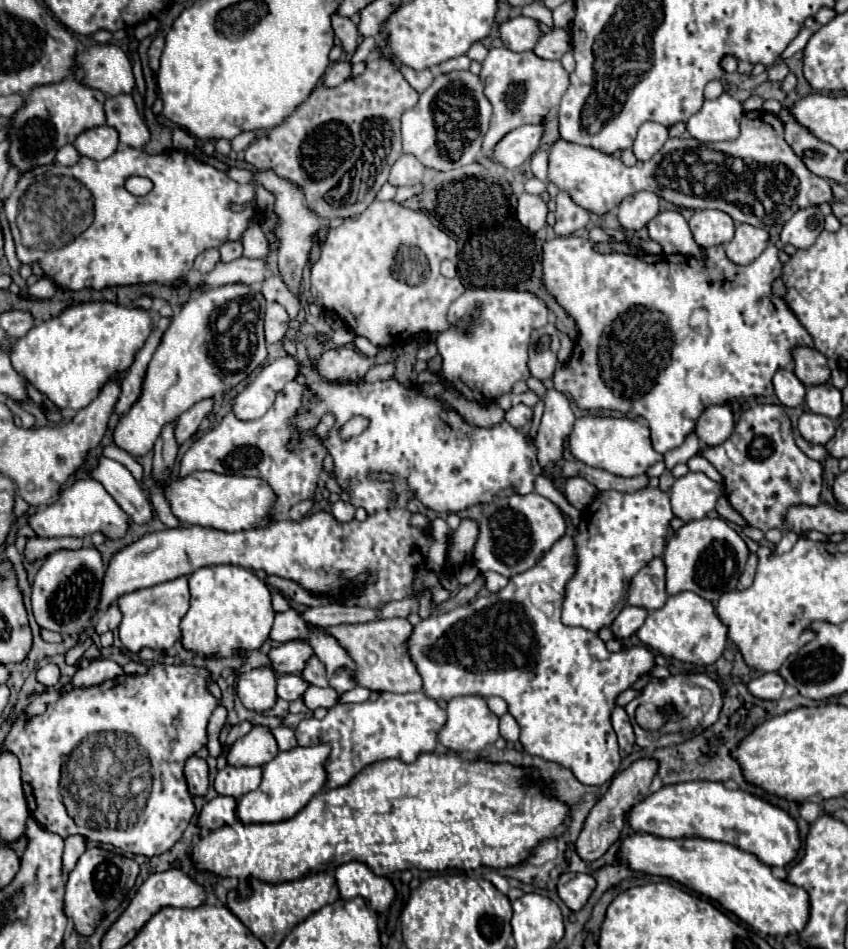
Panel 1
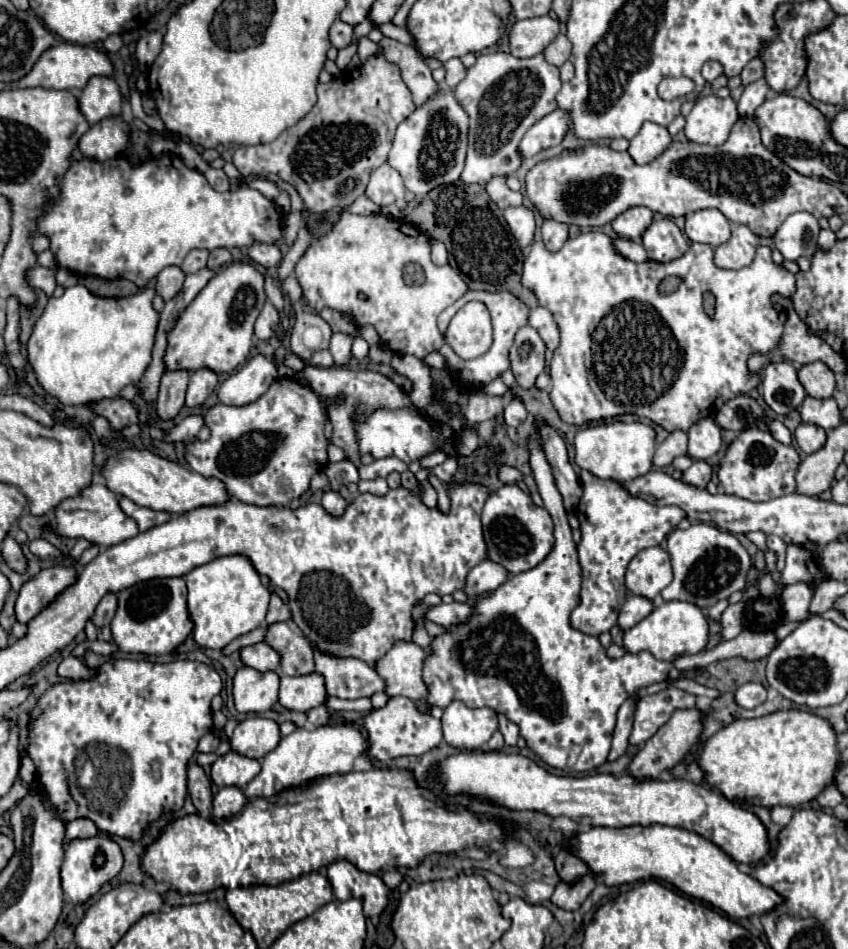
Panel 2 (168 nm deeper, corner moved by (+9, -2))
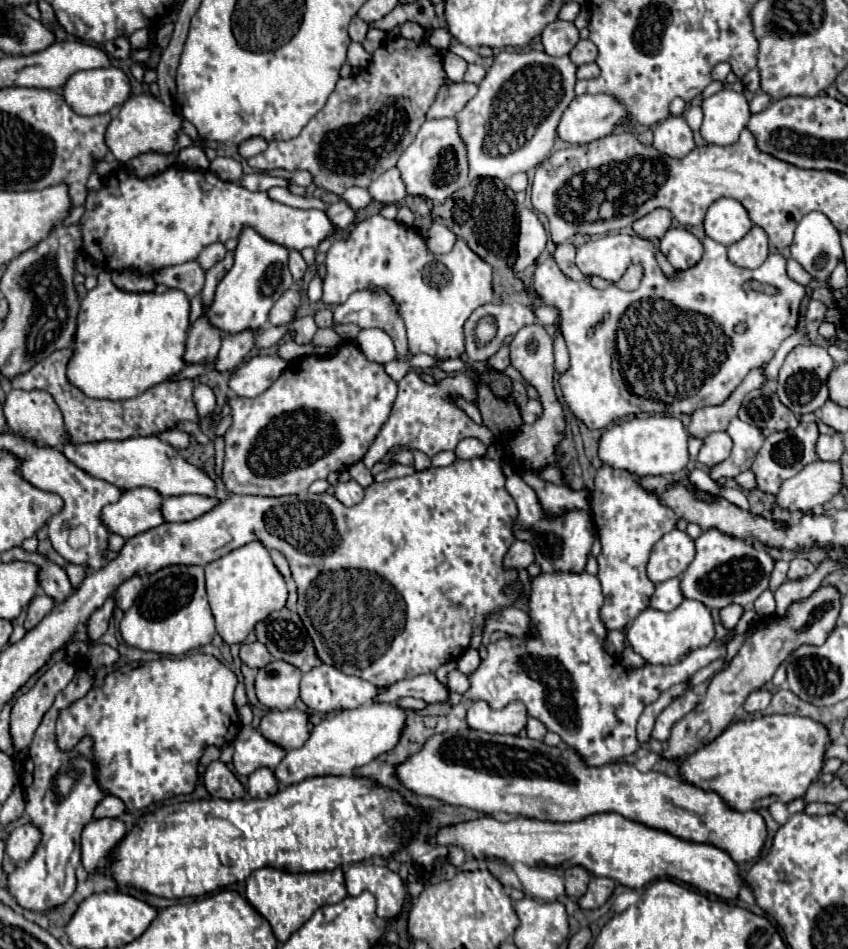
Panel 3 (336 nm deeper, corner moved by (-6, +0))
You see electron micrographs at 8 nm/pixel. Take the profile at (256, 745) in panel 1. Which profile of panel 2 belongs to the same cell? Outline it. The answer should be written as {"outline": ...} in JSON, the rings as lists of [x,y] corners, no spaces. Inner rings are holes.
{"outline":[[[253,716],[239,722],[235,728],[231,736],[231,750],[253,760],[263,760],[263,756],[271,752],[279,740],[279,726],[273,720]]]}

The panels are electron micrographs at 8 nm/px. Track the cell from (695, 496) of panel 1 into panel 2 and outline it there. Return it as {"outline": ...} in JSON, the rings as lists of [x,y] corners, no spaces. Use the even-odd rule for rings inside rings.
{"outline":[[[693,462],[685,472],[683,472],[683,482],[689,482],[691,486],[701,486],[707,488],[711,480],[711,468],[705,462]]]}

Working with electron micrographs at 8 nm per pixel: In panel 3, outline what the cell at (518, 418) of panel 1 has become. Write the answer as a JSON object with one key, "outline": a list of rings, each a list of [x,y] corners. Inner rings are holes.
{"outline":[[[528,400],[528,404],[520,408],[520,414],[522,414],[522,420],[526,424],[536,422],[542,416],[542,404],[540,404],[540,400]]]}

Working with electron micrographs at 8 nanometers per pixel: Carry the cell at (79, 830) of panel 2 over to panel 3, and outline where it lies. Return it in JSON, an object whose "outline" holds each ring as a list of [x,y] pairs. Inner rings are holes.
{"outline":[[[108,794],[94,810],[94,818],[120,818],[124,814],[126,806],[120,798]]]}

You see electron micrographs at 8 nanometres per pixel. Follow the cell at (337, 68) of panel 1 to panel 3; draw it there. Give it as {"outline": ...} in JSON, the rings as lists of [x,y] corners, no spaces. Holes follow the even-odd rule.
{"outline":[[[370,28],[368,34],[366,34],[366,38],[364,38],[364,42],[362,42],[364,50],[366,50],[366,52],[374,52],[374,50],[386,40],[386,36],[388,36],[388,32],[378,30],[378,28]]]}

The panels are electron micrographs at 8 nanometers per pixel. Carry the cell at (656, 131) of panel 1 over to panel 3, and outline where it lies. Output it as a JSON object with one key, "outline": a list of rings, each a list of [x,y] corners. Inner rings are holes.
{"outline":[[[670,116],[654,128],[652,146],[670,158],[684,158],[696,144],[692,138],[692,130],[684,122],[684,118]]]}

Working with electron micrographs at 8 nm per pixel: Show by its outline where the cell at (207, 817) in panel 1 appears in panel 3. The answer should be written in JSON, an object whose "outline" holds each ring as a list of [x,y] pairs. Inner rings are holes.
{"outline":[[[258,768],[248,778],[248,794],[252,798],[268,798],[276,794],[278,788],[280,788],[280,782],[276,780],[272,768]]]}

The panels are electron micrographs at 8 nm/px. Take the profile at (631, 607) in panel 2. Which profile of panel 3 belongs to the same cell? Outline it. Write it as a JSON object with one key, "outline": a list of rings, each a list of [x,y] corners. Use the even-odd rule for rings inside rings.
{"outline":[[[676,578],[676,580],[666,580],[664,584],[656,586],[654,596],[650,598],[650,606],[656,610],[662,610],[662,612],[670,612],[682,600],[684,600],[684,596],[680,592],[680,578]]]}

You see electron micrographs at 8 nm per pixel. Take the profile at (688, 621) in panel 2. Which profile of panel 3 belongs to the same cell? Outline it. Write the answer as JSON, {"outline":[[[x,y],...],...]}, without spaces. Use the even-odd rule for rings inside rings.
{"outline":[[[684,600],[672,612],[656,612],[656,608],[646,608],[628,628],[626,634],[634,652],[638,652],[650,664],[676,664],[688,652],[704,648],[714,640],[714,620],[710,610],[698,600]]]}

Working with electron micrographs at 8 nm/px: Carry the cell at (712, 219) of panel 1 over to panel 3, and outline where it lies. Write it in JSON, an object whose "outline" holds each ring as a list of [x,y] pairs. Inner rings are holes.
{"outline":[[[732,198],[716,200],[708,208],[706,218],[704,218],[706,236],[710,236],[712,240],[724,246],[730,246],[738,242],[740,238],[744,238],[752,226],[754,224],[746,208],[738,200],[732,200]]]}

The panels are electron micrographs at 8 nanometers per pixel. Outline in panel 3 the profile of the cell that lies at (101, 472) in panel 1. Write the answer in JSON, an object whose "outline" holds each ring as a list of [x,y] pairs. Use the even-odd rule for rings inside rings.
{"outline":[[[200,494],[190,496],[174,496],[166,498],[162,506],[162,516],[166,522],[190,522],[194,518],[200,518],[204,512],[210,512],[220,500]]]}

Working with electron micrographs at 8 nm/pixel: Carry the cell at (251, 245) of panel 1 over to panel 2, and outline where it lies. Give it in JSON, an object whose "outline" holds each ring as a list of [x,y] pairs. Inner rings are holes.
{"outline":[[[255,242],[253,246],[249,246],[247,256],[253,262],[257,262],[257,264],[261,264],[265,268],[277,268],[277,264],[281,260],[279,248],[275,244],[265,244],[265,242]]]}

